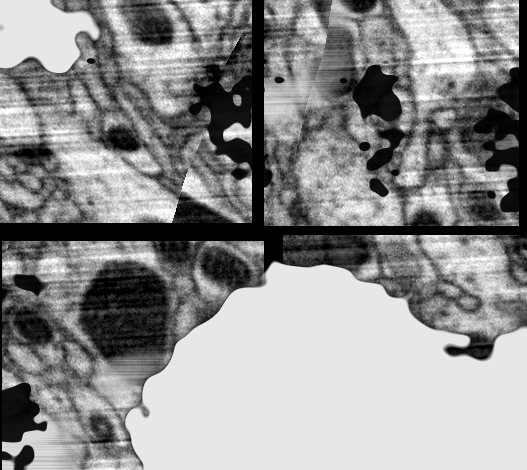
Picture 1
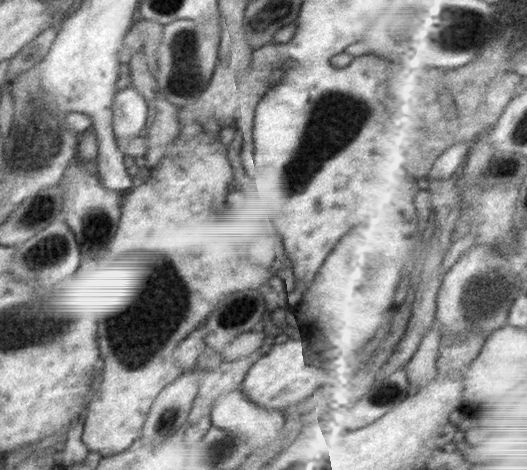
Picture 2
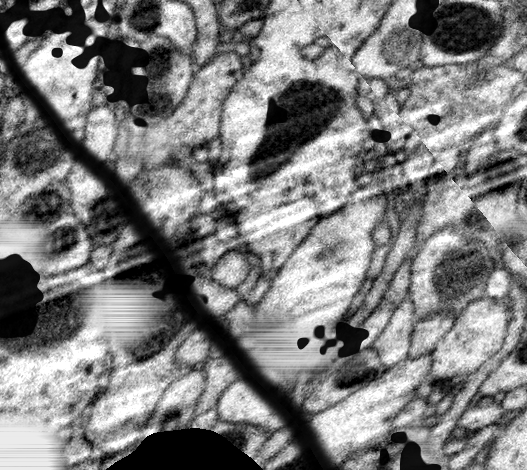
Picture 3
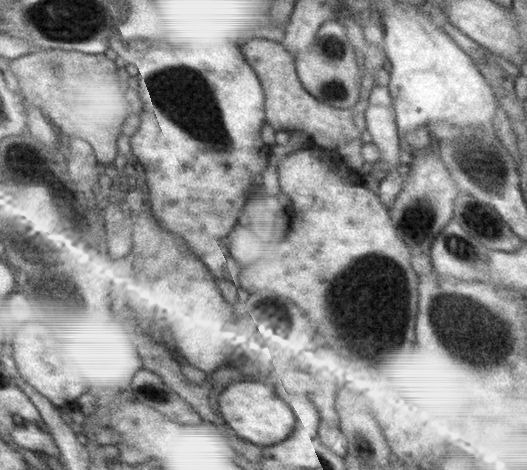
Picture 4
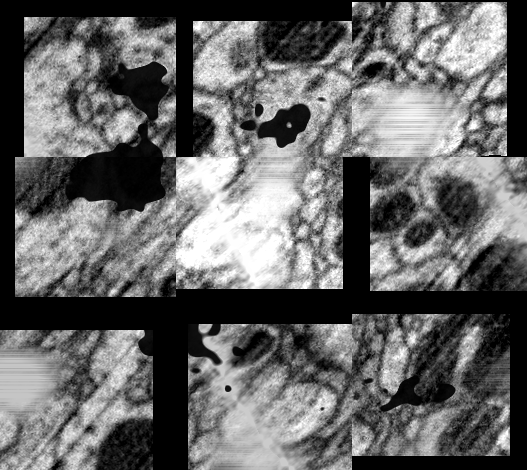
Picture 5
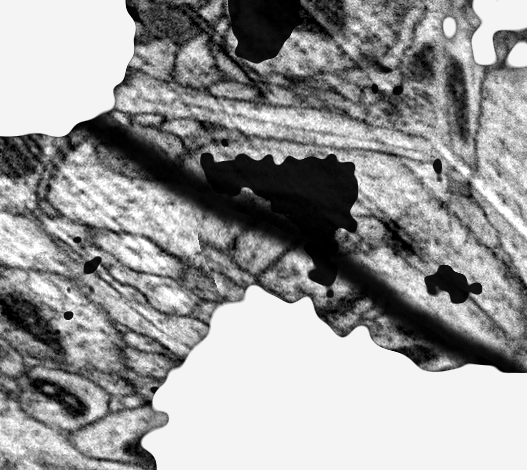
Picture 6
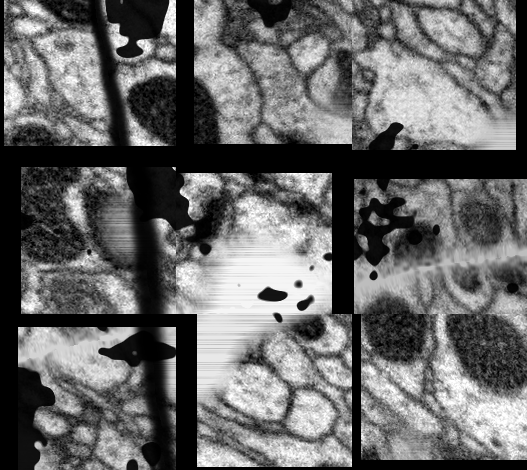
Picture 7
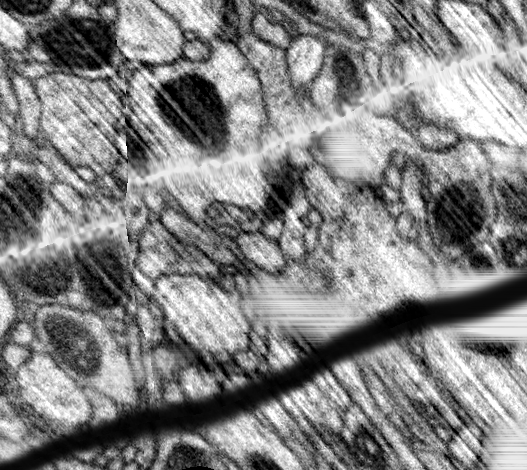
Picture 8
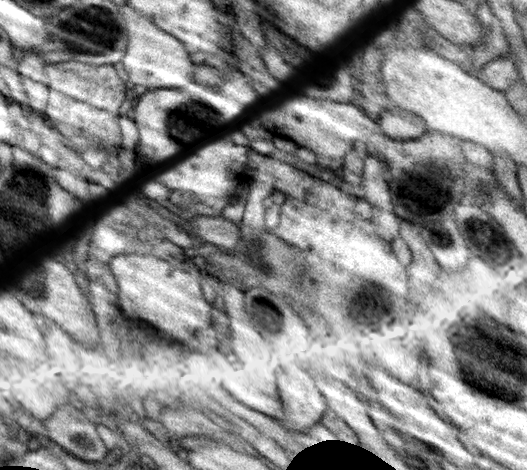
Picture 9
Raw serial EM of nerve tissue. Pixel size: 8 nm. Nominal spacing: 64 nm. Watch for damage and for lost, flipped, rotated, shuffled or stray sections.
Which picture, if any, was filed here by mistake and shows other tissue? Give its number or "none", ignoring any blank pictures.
6

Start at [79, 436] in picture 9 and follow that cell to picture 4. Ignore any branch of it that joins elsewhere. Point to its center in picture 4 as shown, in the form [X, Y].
[75, 459]

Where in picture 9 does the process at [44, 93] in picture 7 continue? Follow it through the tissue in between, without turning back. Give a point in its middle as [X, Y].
[32, 74]

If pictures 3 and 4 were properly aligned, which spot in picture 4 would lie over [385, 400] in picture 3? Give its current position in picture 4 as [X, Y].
[123, 418]

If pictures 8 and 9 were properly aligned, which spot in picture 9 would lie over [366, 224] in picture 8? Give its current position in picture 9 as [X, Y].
[327, 203]

